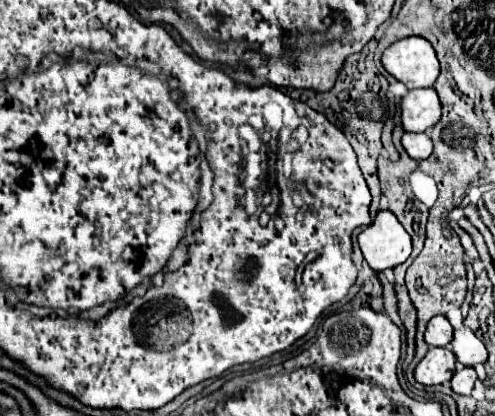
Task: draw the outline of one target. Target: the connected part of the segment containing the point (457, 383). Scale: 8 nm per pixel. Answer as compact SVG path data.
M459 365L451 377L451 389L459 395L471 395L471 389L477 381L477 373L473 367Z

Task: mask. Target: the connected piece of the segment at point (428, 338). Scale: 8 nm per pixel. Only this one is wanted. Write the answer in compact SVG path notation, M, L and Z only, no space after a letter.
M437 315L429 321L425 331L425 343L429 347L447 347L453 341L453 327L445 315Z

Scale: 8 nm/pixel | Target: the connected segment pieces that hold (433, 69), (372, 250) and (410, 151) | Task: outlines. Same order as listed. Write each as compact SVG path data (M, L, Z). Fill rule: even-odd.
M407 37L389 45L381 63L389 75L405 83L407 89L431 87L439 77L439 61L423 37Z
M379 211L375 221L357 235L359 249L373 271L393 269L411 255L411 237L391 211Z
M405 133L401 137L401 145L405 147L407 155L411 159L417 159L417 161L427 159L433 151L433 143L431 143L427 133Z

